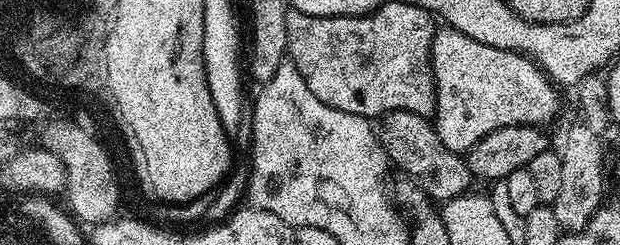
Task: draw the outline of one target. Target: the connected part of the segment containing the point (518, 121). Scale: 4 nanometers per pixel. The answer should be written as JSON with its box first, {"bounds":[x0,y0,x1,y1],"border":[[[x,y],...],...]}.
{"bounds":[432,27,560,155],"border":[[[451,27],[436,30],[432,74],[436,80],[436,134],[450,151],[461,155],[490,131],[498,131],[498,127],[547,126],[560,109],[557,86],[532,58],[512,49],[478,43],[478,39],[470,39],[470,35],[462,35],[462,31]]]}

